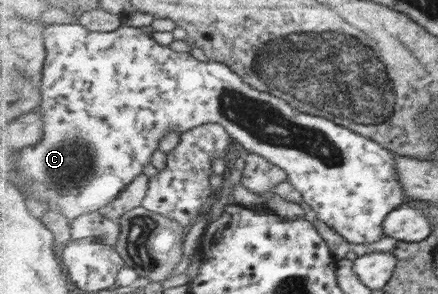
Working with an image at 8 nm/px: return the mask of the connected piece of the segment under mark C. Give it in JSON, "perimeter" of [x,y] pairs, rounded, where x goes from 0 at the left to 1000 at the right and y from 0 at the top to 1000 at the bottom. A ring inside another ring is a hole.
{"perimeter":[[[183,78],[119,82],[107,88],[100,105],[100,129],[105,146],[105,211],[96,279],[98,340],[84,374],[89,374],[98,415],[103,415],[103,463],[98,463],[98,476],[89,490],[80,490],[71,503],[57,503],[43,524],[43,592],[53,592],[53,605],[71,605],[71,639],[75,639],[71,673],[98,687],[103,707],[112,718],[137,714],[158,759],[180,741],[187,728],[221,728],[235,704],[263,684],[274,667],[274,656],[288,643],[290,629],[297,629],[308,605],[324,599],[331,568],[345,558],[349,517],[365,503],[374,463],[397,442],[411,442],[420,452],[436,446],[450,429],[479,418],[498,418],[514,432],[516,446],[553,497],[566,531],[594,524],[614,551],[653,578],[658,616],[669,626],[674,646],[687,653],[694,687],[724,718],[726,738],[742,762],[763,776],[776,803],[783,803],[804,833],[845,833],[874,806],[884,806],[872,772],[874,752],[900,714],[934,687],[922,656],[920,629],[909,609],[900,514],[888,510],[872,486],[856,483],[849,469],[838,469],[836,459],[820,456],[797,432],[767,418],[763,408],[737,401],[733,391],[701,388],[696,378],[664,361],[646,333],[584,306],[553,255],[534,241],[516,214],[482,204],[459,211],[450,197],[441,197],[429,177],[404,177],[388,153],[370,156],[363,143],[354,143],[345,122],[322,109],[317,95],[301,95],[299,88],[276,88],[276,95],[258,109],[210,109]]]}

